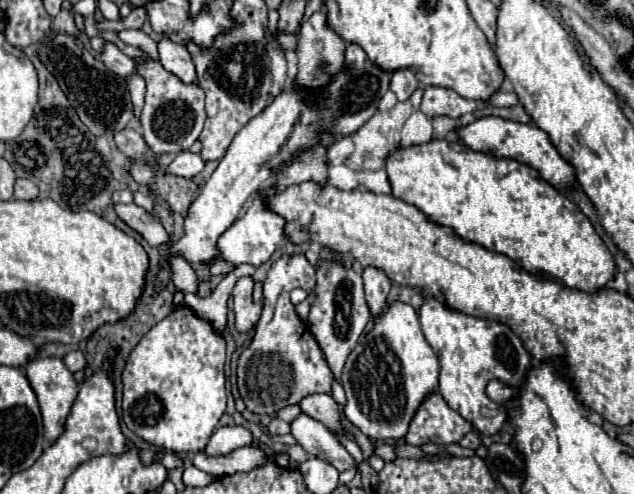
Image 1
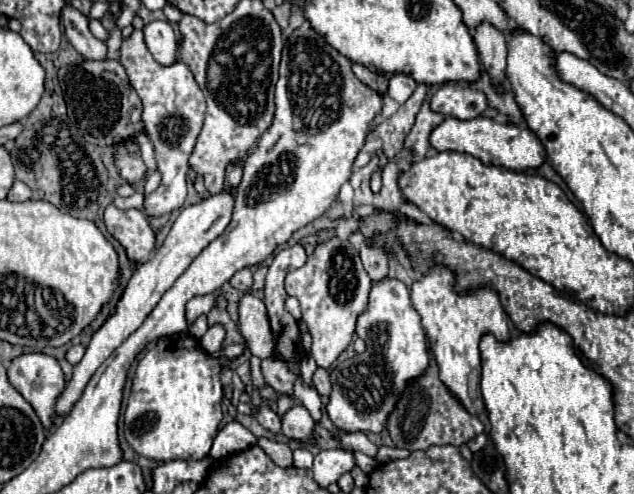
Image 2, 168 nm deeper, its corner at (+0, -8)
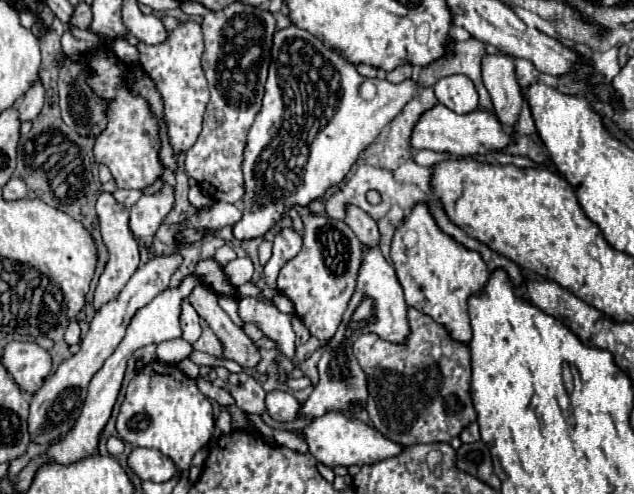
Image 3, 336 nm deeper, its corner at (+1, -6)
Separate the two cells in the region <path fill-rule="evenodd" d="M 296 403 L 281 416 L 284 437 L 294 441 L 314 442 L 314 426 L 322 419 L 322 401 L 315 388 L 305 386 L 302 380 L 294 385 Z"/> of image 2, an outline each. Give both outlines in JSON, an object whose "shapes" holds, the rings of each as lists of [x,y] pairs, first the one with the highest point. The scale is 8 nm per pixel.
{"shapes":[[[[296,380],[294,385],[294,393],[296,403],[304,405],[307,411],[312,416],[312,420],[315,423],[320,423],[322,419],[322,401],[320,400],[320,394],[315,388],[305,386],[302,380]]],[[[295,403],[292,409],[281,416],[284,437],[294,441],[314,442],[315,421],[304,405]]]]}

